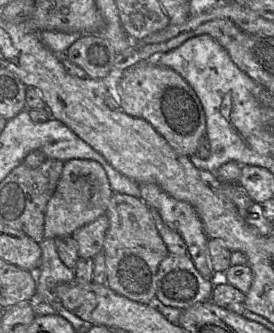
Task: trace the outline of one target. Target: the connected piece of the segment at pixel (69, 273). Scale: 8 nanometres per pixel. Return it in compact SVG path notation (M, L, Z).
M44 238L40 243L40 248L42 255L36 273L36 291L30 301L32 307L40 303L52 304L56 300L55 286L75 279L74 269L69 269L60 260L54 239Z

